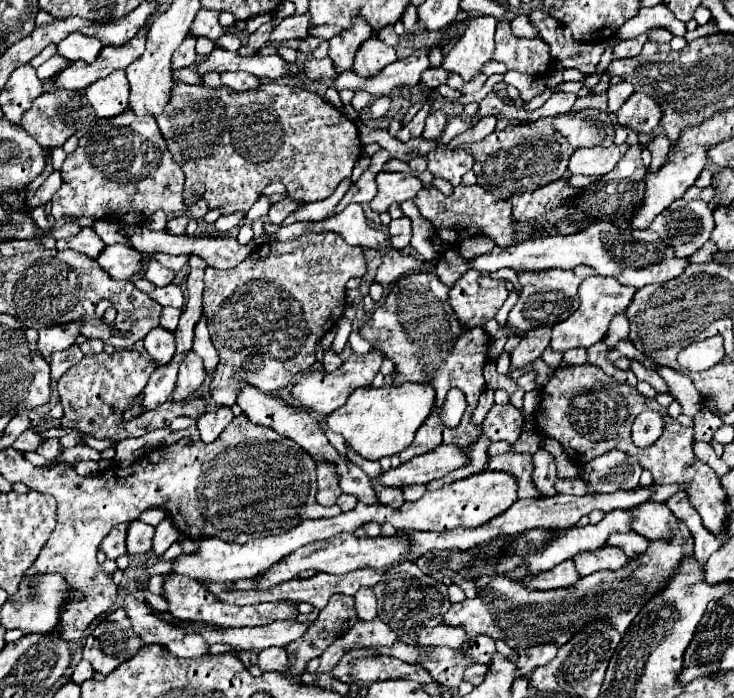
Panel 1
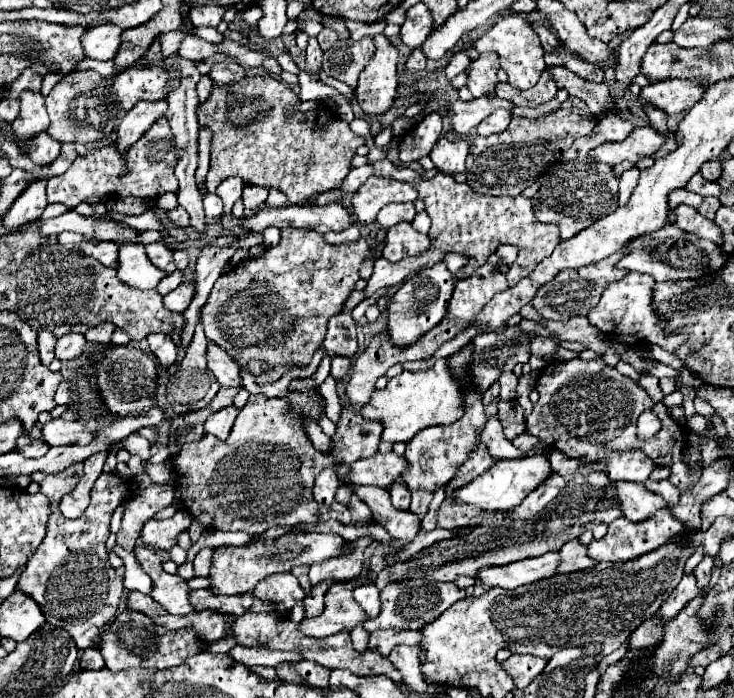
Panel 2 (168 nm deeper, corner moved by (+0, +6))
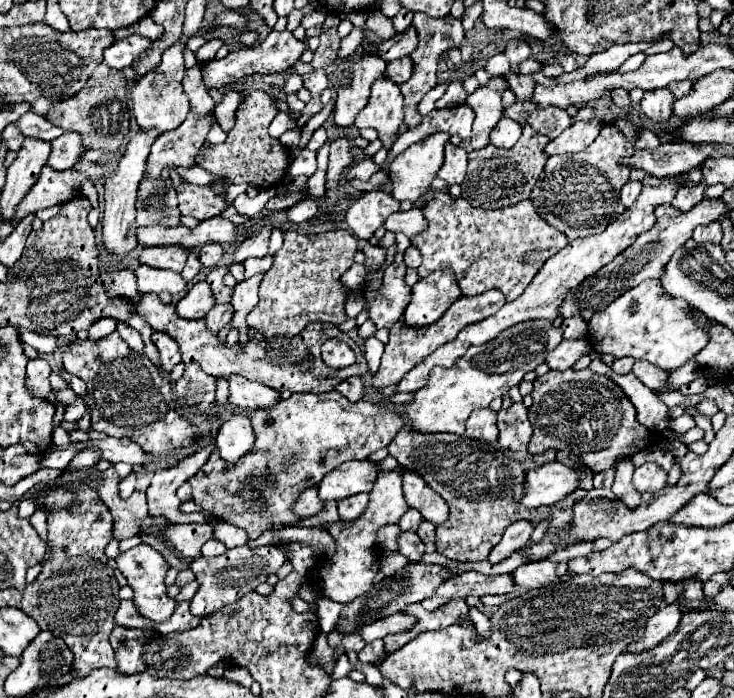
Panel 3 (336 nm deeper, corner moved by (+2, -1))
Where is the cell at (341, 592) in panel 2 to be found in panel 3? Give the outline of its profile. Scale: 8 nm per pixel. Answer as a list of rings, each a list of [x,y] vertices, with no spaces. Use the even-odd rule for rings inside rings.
[[[398,614],[390,615],[388,617],[376,620],[376,622],[370,623],[368,628],[360,628],[360,634],[364,636],[366,642],[374,642],[374,640],[382,640],[384,636],[388,634],[398,634],[398,632],[408,632],[416,626],[416,618],[410,616],[410,614]]]

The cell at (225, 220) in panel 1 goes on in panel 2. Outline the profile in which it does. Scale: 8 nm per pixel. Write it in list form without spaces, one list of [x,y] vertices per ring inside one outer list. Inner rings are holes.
[[[248,185],[242,191],[242,201],[244,201],[244,209],[258,209],[266,197],[268,197],[270,188]]]

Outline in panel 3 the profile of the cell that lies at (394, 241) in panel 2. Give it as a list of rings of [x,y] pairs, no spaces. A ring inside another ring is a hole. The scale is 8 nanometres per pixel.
[[[408,246],[404,252],[404,262],[408,268],[418,268],[422,264],[422,256],[414,246]]]

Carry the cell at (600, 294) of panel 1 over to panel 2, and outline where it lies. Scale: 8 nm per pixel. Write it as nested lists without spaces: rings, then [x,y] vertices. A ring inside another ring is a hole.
[[[630,271],[620,281],[608,283],[602,293],[600,303],[594,309],[590,309],[588,321],[606,335],[620,335],[620,333],[640,335],[640,337],[648,339],[650,343],[656,343],[672,353],[674,349],[678,349],[686,341],[686,337],[684,335],[666,335],[662,331],[662,325],[660,325],[654,309],[650,307],[652,285],[654,285],[654,279],[646,277],[644,273],[638,273],[638,271]]]

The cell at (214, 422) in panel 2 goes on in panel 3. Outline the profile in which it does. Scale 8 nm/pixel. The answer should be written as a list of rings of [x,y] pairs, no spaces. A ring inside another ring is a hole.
[[[236,414],[230,420],[226,420],[216,436],[220,456],[230,464],[236,464],[244,454],[248,454],[254,448],[254,442],[256,434],[248,416],[244,414]]]

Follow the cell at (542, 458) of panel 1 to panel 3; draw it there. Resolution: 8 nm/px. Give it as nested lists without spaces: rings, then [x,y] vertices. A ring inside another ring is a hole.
[[[526,520],[512,522],[510,528],[504,532],[500,544],[492,548],[492,552],[490,552],[490,556],[488,556],[488,562],[490,562],[490,564],[500,564],[502,560],[510,558],[516,550],[520,550],[520,548],[528,542],[532,530],[534,530],[532,524],[526,524]]]

